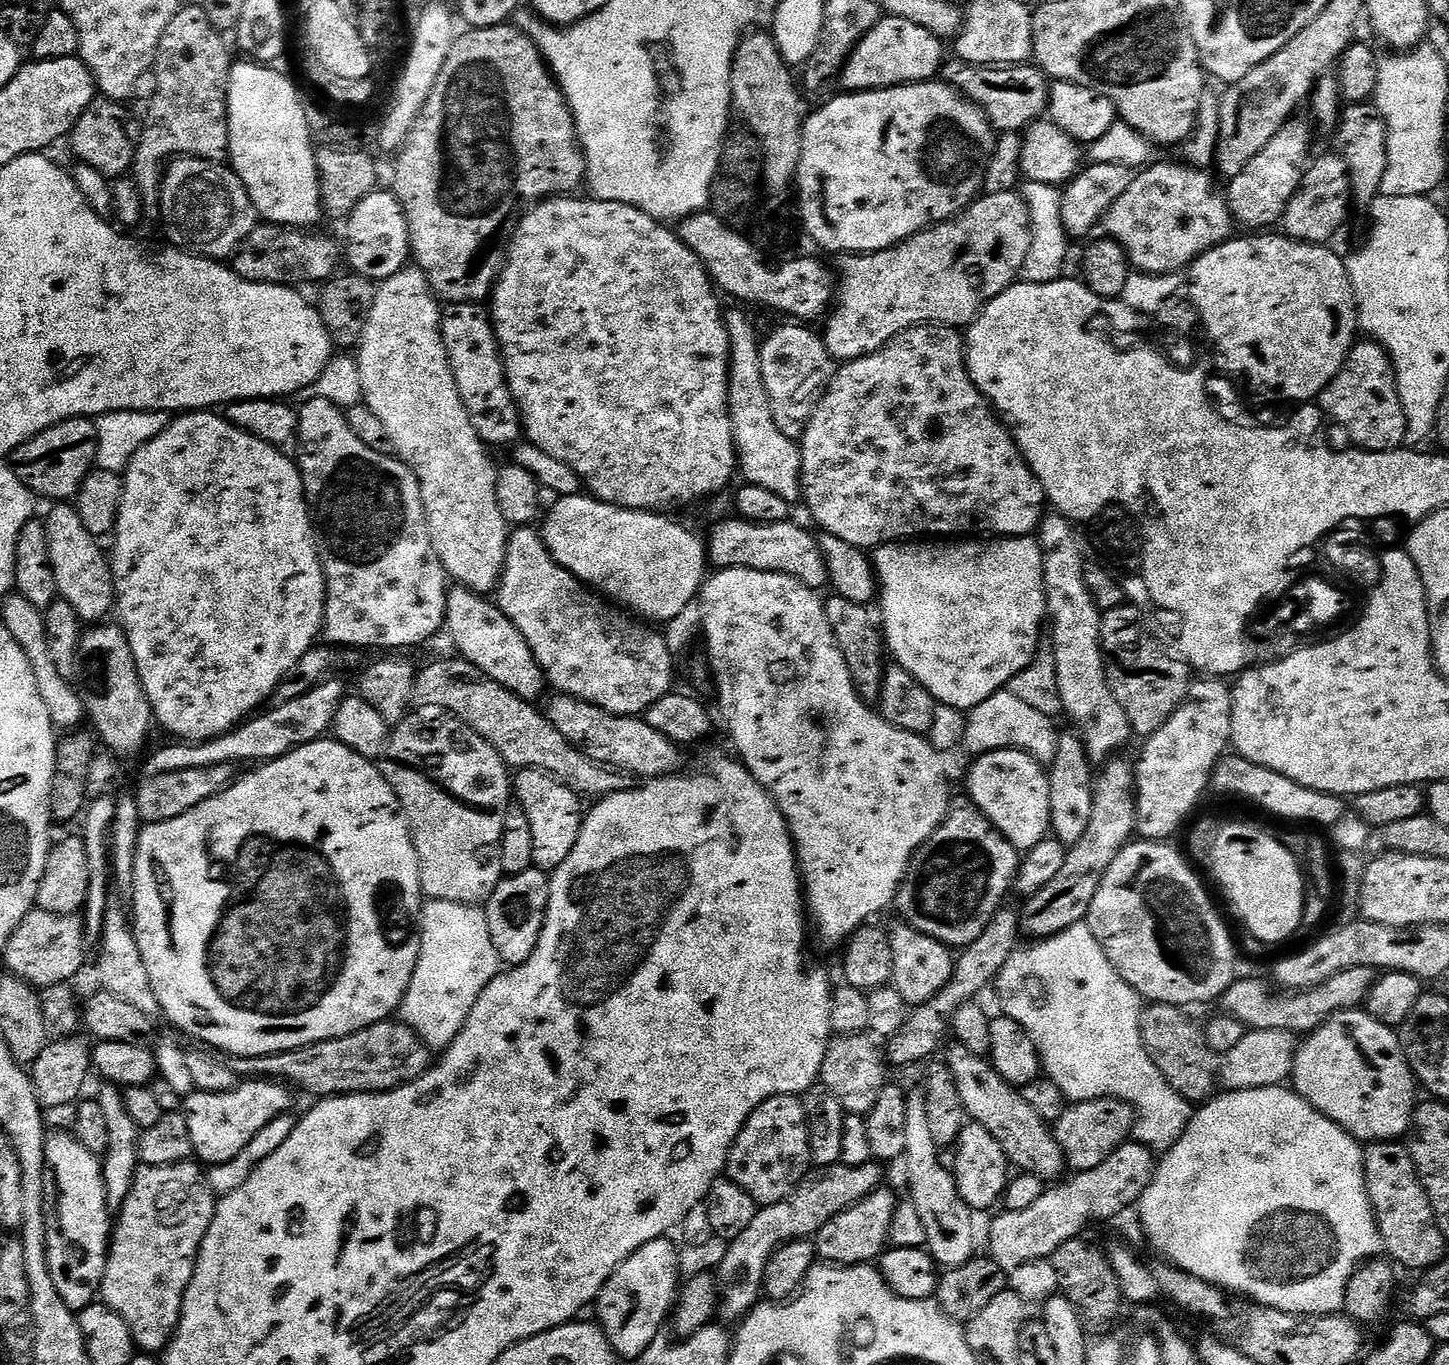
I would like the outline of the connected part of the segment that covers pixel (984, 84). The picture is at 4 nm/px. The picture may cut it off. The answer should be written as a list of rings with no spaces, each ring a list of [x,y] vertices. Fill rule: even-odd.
[[[952,58],[943,65],[942,76],[964,99],[983,110],[984,117],[997,133],[1023,133],[1029,124],[1045,115],[1048,107],[1049,77],[1031,63],[985,66]]]

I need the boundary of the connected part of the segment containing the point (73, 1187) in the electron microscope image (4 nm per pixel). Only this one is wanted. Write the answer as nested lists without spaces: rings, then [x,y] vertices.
[[[71,1131],[52,1132],[46,1142],[47,1171],[50,1173],[50,1195],[46,1200],[46,1242],[48,1243],[48,1269],[62,1302],[79,1313],[86,1305],[93,1303],[101,1295],[100,1283],[106,1270],[110,1247],[110,1209],[104,1189],[104,1170],[101,1157],[96,1156],[82,1142],[78,1142]]]

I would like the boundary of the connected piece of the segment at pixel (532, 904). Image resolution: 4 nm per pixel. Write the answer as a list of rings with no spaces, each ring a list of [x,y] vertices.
[[[534,866],[522,874],[504,876],[494,894],[490,894],[484,908],[490,926],[490,942],[494,942],[494,950],[498,950],[505,965],[518,966],[526,962],[534,952],[534,946],[538,946],[548,909],[549,879],[547,871],[540,871]]]

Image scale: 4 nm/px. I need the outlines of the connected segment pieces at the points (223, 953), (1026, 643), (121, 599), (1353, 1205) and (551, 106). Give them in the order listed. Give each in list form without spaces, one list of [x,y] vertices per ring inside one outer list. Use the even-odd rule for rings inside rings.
[[[321,738],[311,740],[276,760],[261,763],[257,768],[260,768],[257,772],[233,779],[224,791],[217,792],[182,815],[163,822],[148,822],[141,827],[130,901],[138,950],[161,1013],[165,1017],[168,1015],[174,1027],[201,1040],[201,1045],[217,1053],[229,1052],[227,1055],[232,1058],[289,1052],[323,1040],[342,1038],[366,1026],[374,1026],[379,1020],[389,1019],[404,1000],[420,948],[388,948],[388,944],[384,944],[384,936],[380,936],[380,920],[376,920],[376,888],[380,888],[384,880],[392,880],[392,884],[400,884],[400,892],[404,892],[404,908],[423,908],[426,903],[426,897],[420,891],[418,854],[414,850],[408,819],[394,790],[384,781],[373,761],[362,758],[362,754],[354,754],[354,750],[342,746],[334,738]]]
[[[1032,536],[1011,538],[920,538],[915,542],[883,544],[870,556],[876,569],[878,585],[878,620],[882,625],[882,639],[895,667],[906,670],[941,705],[952,707],[960,713],[971,712],[974,706],[986,702],[996,692],[1007,689],[1008,683],[1020,671],[1025,670],[1041,647],[1040,627],[1046,624],[1046,598],[1044,597],[1044,555],[1040,550],[1039,539]]]
[[[201,410],[199,412],[185,412],[177,415],[175,419],[169,422],[162,430],[162,434],[158,434],[158,438],[154,438],[150,442],[146,442],[146,446],[142,446],[134,454],[134,458],[129,460],[123,473],[122,498],[120,499],[120,509],[118,510],[118,518],[116,519],[116,540],[110,549],[110,563],[112,565],[112,580],[116,583],[116,607],[115,611],[120,612],[118,617],[119,623],[122,625],[124,632],[128,635],[130,642],[130,650],[134,654],[134,662],[138,670],[138,678],[144,687],[146,698],[152,707],[152,715],[155,723],[160,724],[166,731],[180,742],[191,742],[194,744],[203,744],[206,740],[216,740],[220,736],[231,732],[233,728],[245,723],[257,711],[255,710],[259,704],[268,704],[272,699],[275,688],[286,677],[286,674],[297,666],[298,660],[302,658],[317,643],[316,635],[321,635],[324,627],[324,568],[320,564],[320,549],[316,547],[316,537],[312,526],[312,516],[308,512],[308,499],[304,497],[304,480],[300,476],[300,469],[294,463],[293,457],[283,456],[278,450],[274,450],[274,446],[270,446],[266,442],[262,442],[262,438],[254,438],[250,434],[246,434],[242,430],[238,430],[234,425],[228,423],[223,415],[217,414],[212,410]]]
[[[1288,1086],[1237,1092],[1224,1090],[1215,1098],[1201,1103],[1193,1111],[1192,1121],[1186,1126],[1182,1138],[1178,1138],[1172,1149],[1159,1157],[1150,1186],[1146,1186],[1139,1198],[1139,1208],[1140,1224],[1149,1242],[1164,1255],[1161,1257],[1167,1263],[1175,1264],[1194,1274],[1194,1278],[1202,1278],[1229,1294],[1247,1298],[1266,1308],[1282,1308],[1295,1316],[1331,1316],[1339,1313],[1344,1306],[1344,1291],[1357,1267],[1384,1252],[1384,1240],[1380,1236],[1380,1227],[1376,1224],[1376,1215],[1372,1212],[1364,1181],[1364,1148],[1361,1141],[1355,1140],[1350,1133],[1342,1130],[1342,1126],[1330,1122],[1330,1118],[1314,1110],[1314,1106],[1307,1104]]]
[[[511,23],[490,26],[489,28],[473,28],[465,31],[465,33],[465,36],[457,35],[455,39],[453,39],[450,54],[446,58],[446,62],[442,66],[442,70],[434,82],[434,88],[430,90],[430,96],[426,98],[426,104],[422,106],[422,110],[418,114],[408,137],[406,137],[404,140],[404,145],[395,153],[394,159],[396,159],[396,173],[393,174],[392,184],[390,184],[391,191],[396,193],[396,196],[400,200],[400,204],[404,207],[404,213],[406,214],[406,222],[408,223],[408,243],[410,245],[411,259],[414,261],[415,267],[419,268],[420,273],[422,273],[424,276],[429,287],[432,288],[433,293],[435,293],[435,295],[439,297],[441,301],[449,304],[471,304],[473,302],[484,302],[489,299],[498,275],[498,268],[497,265],[492,265],[492,260],[490,257],[488,257],[488,255],[495,250],[496,243],[498,243],[500,240],[500,232],[506,231],[505,233],[507,233],[509,229],[513,227],[514,221],[518,216],[516,207],[518,207],[519,204],[524,204],[523,206],[531,206],[545,198],[555,198],[561,194],[571,193],[573,190],[576,190],[576,187],[578,187],[579,184],[583,185],[586,180],[584,154],[580,151],[580,141],[576,139],[576,124],[572,121],[572,112],[569,111],[568,104],[564,101],[564,95],[560,93],[559,86],[557,86],[556,81],[552,79],[552,74],[548,71],[548,65],[544,63],[543,57],[540,55],[540,51],[536,49],[536,44],[533,43],[532,39],[530,39],[528,35],[521,32],[519,28],[513,26]]]

